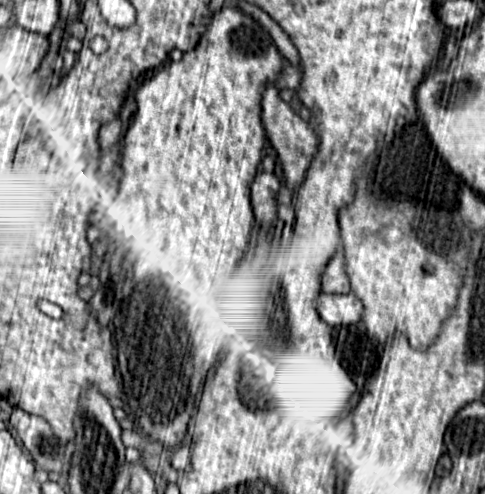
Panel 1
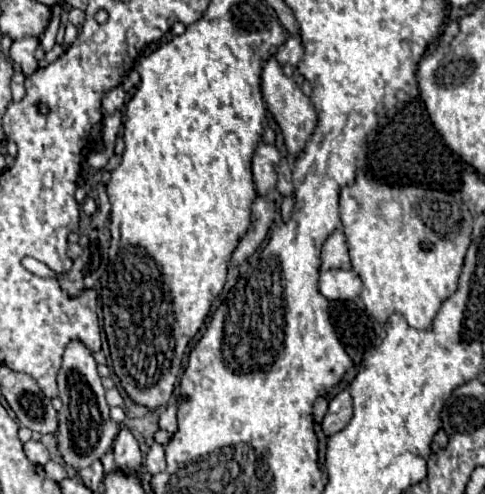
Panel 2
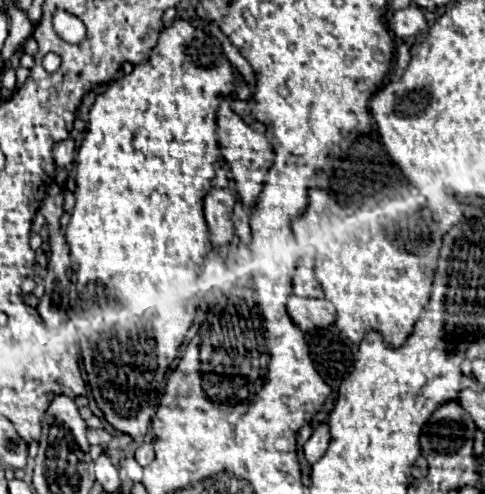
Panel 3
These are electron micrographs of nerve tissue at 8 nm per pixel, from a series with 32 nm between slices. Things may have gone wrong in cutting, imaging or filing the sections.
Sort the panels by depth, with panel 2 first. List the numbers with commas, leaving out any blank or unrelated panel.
2, 1, 3

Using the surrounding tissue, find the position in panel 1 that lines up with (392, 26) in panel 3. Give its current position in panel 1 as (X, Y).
(441, 16)

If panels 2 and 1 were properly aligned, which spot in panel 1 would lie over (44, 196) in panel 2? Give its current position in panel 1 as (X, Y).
(56, 237)

